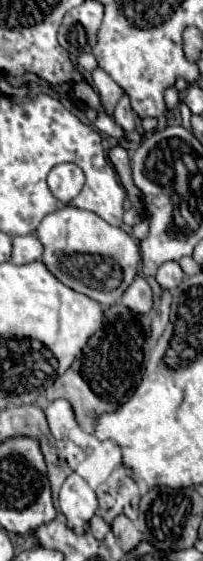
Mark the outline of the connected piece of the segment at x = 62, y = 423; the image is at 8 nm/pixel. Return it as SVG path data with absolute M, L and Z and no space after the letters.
M53 400L45 408L45 416L47 416L47 422L49 422L49 428L51 428L53 438L57 438L57 440L67 438L69 430L77 424L75 418L73 418L71 404L67 400Z

